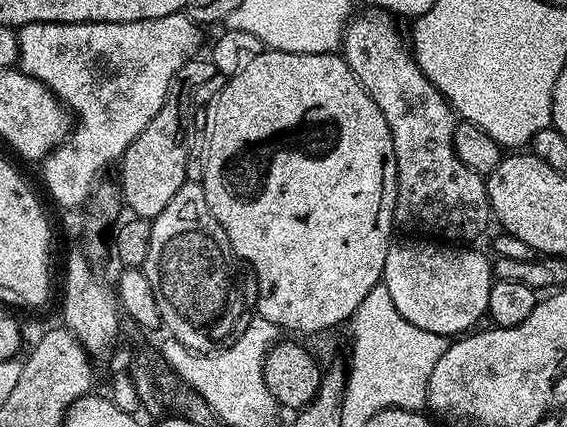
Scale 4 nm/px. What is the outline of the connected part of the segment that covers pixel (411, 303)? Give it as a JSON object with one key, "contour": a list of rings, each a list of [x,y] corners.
{"contour":[[[425,239],[392,240],[388,245],[383,268],[383,284],[389,288],[393,305],[409,323],[421,330],[432,331],[446,337],[455,337],[468,332],[480,318],[483,319],[488,307],[489,291],[495,282],[492,262],[473,247],[449,247]]]}

